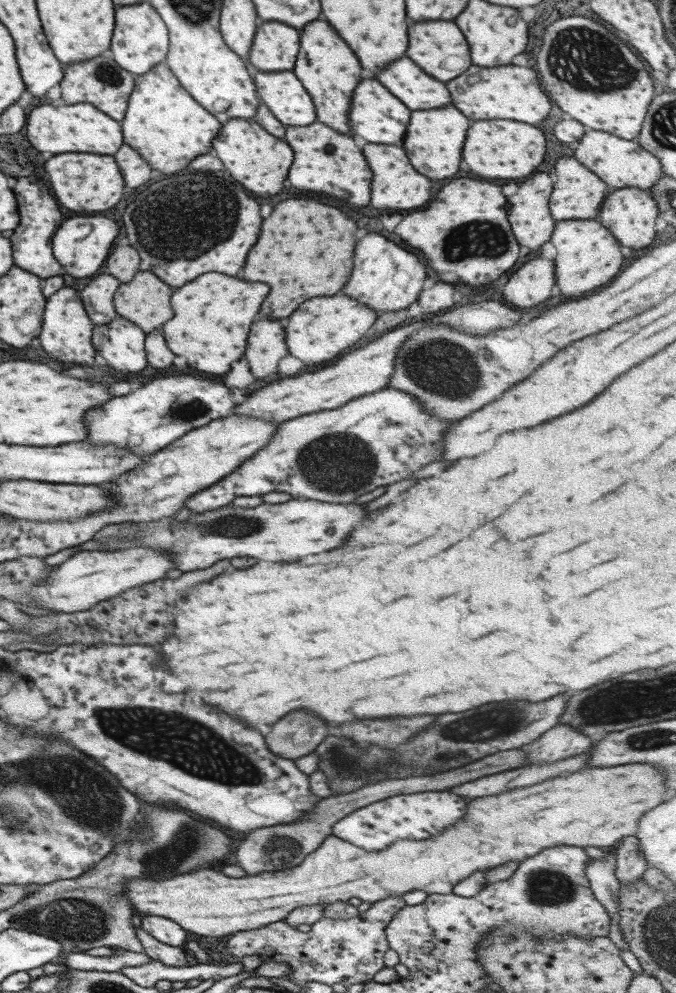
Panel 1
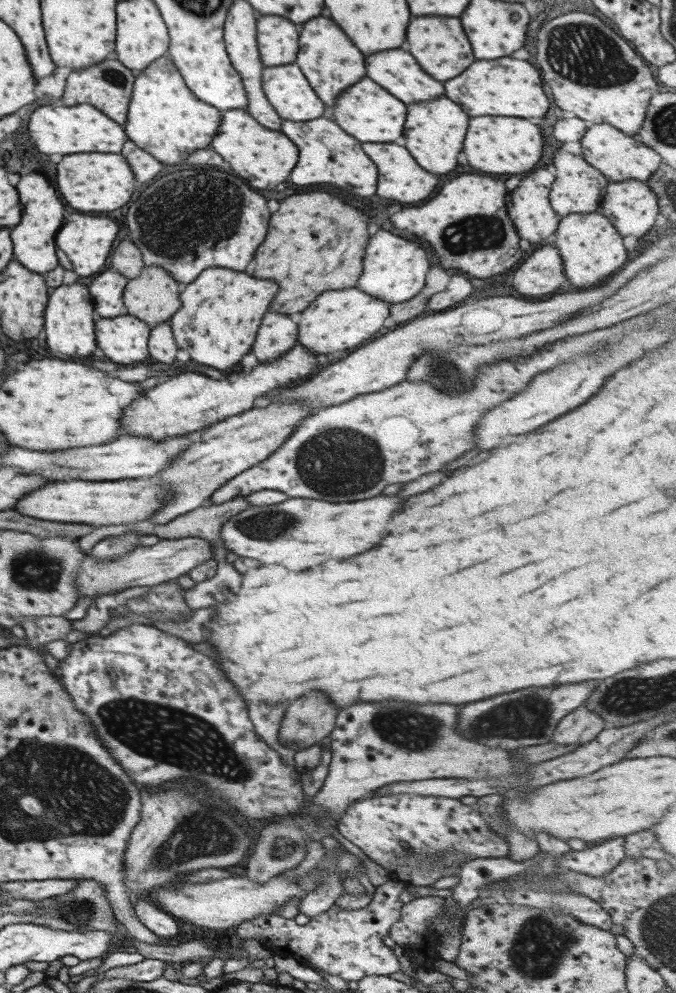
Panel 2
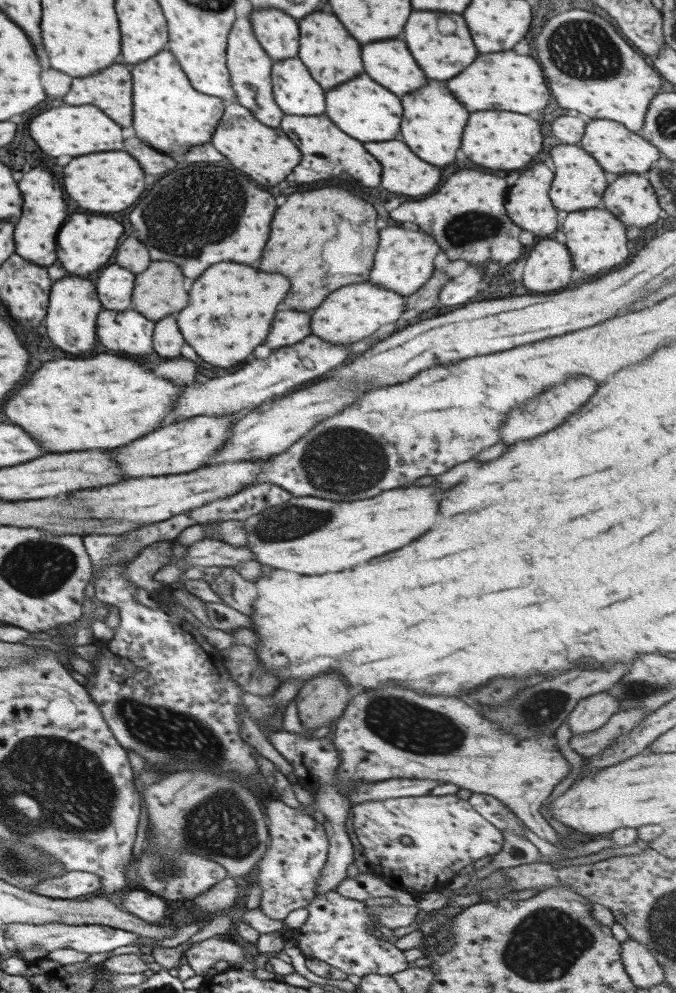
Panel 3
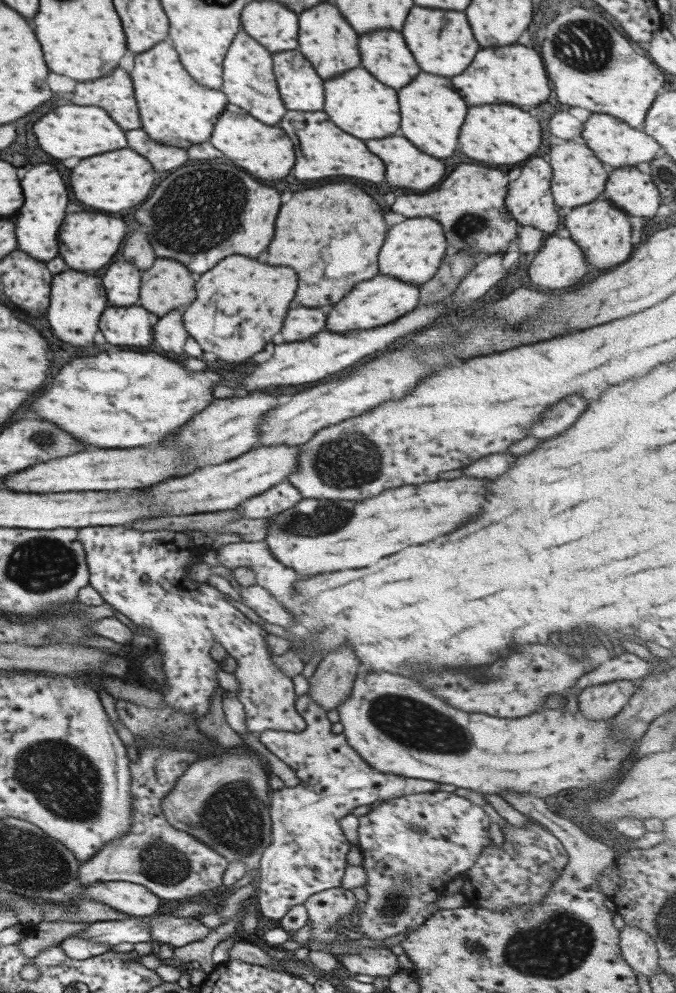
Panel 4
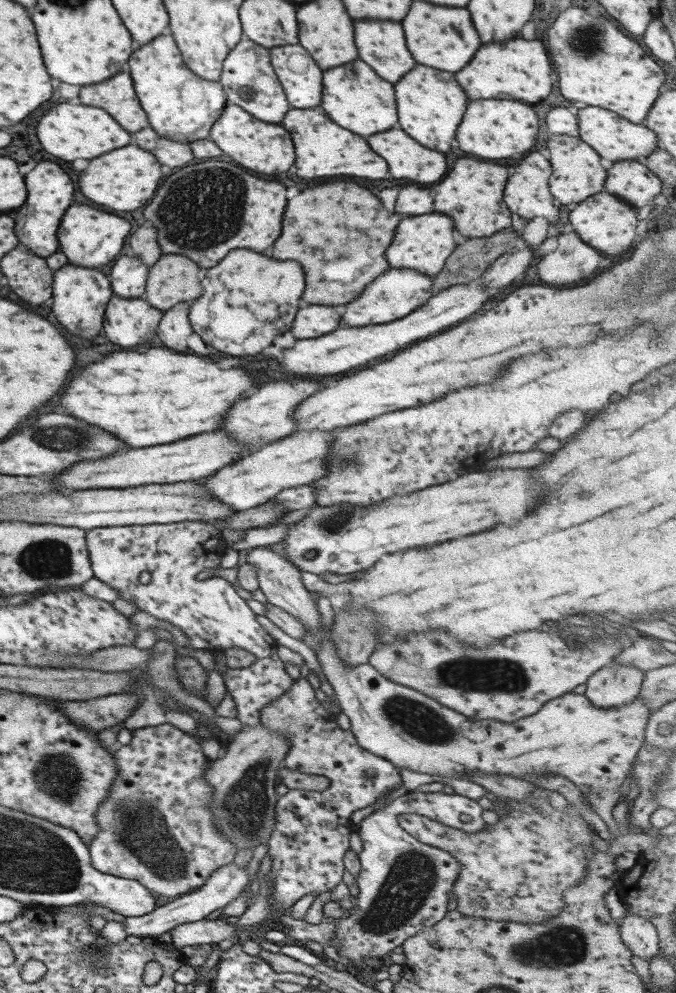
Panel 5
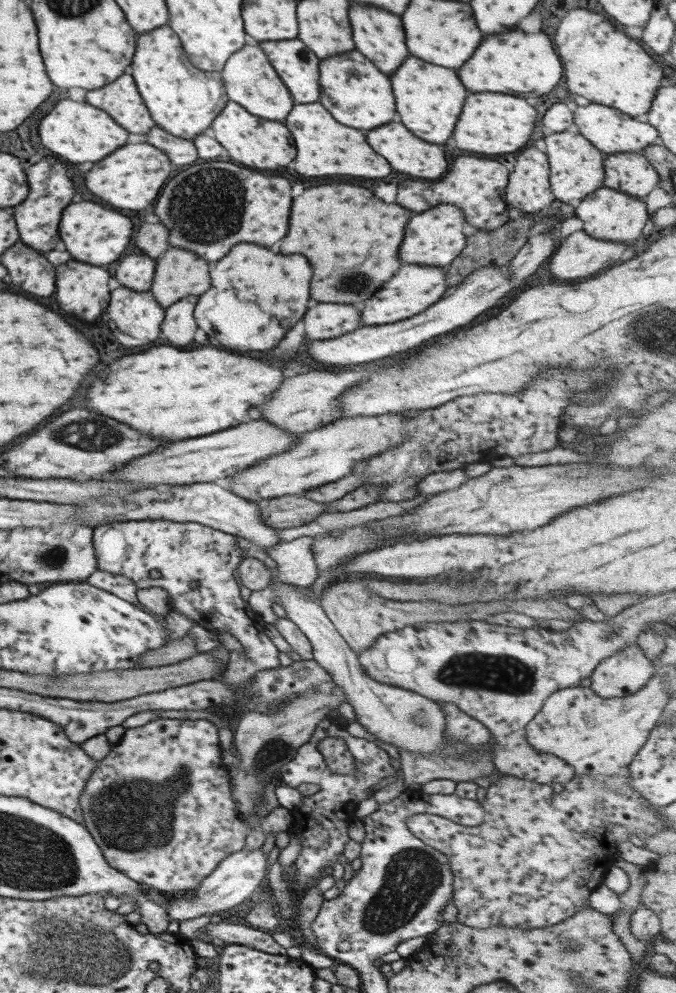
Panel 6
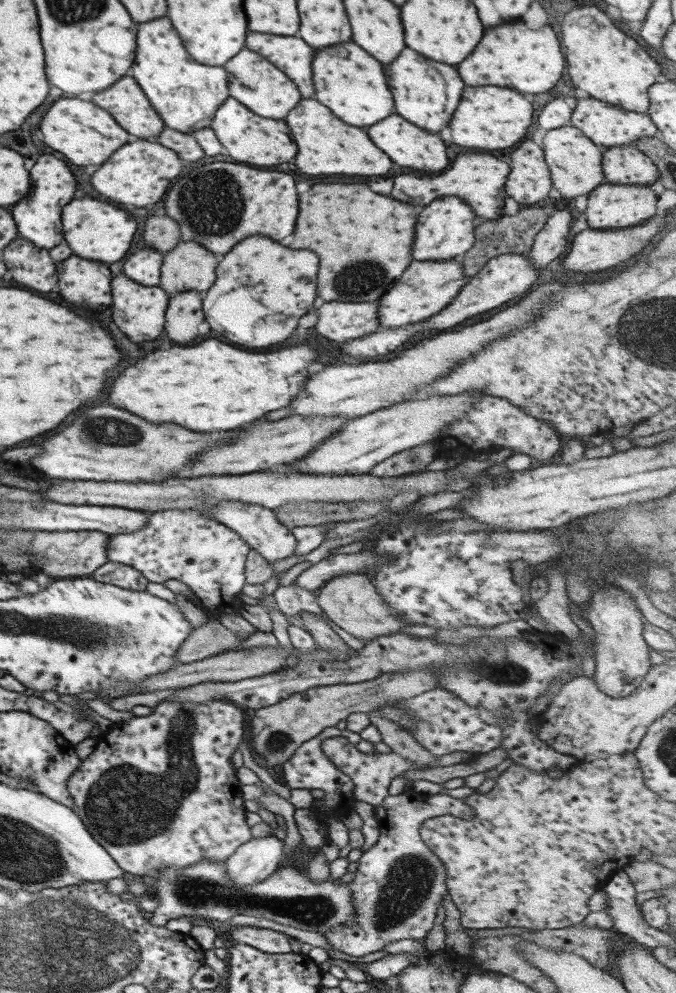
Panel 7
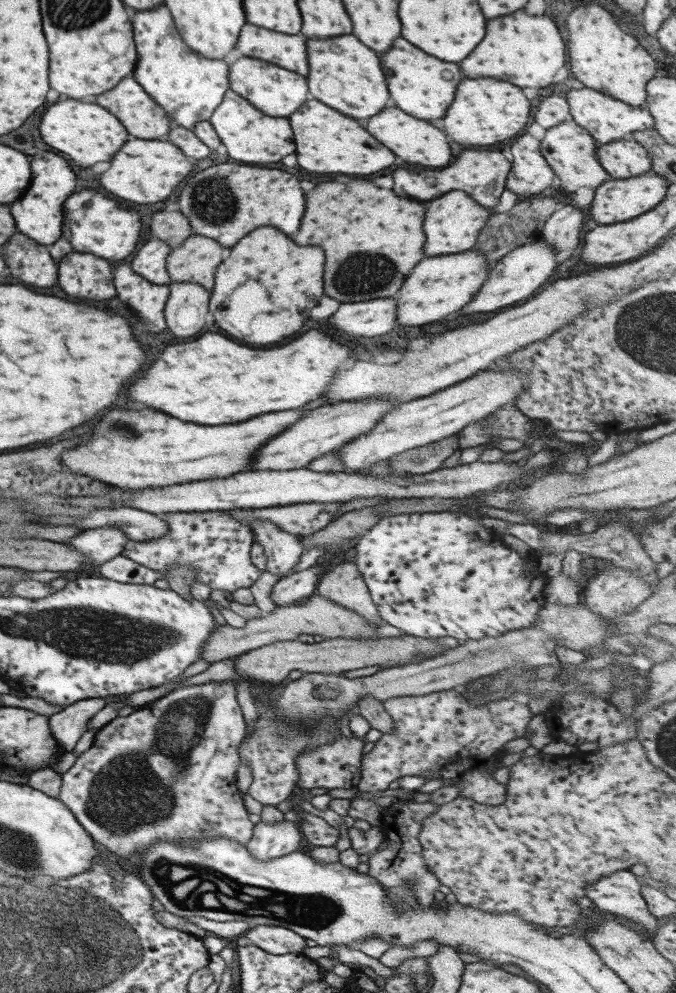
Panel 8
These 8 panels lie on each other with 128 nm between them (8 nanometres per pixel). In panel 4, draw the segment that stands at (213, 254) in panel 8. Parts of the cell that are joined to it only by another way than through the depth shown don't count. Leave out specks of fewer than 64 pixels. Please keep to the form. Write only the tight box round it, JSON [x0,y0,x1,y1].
[137,258,195,318]

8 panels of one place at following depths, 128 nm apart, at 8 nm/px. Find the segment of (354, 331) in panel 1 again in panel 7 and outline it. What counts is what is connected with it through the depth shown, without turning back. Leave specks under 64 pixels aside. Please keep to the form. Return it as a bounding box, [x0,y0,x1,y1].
[379,261,465,328]

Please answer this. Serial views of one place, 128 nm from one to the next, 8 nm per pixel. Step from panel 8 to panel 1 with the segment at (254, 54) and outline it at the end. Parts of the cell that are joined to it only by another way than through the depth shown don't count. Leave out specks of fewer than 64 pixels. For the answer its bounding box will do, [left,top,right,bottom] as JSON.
[252,70,316,126]

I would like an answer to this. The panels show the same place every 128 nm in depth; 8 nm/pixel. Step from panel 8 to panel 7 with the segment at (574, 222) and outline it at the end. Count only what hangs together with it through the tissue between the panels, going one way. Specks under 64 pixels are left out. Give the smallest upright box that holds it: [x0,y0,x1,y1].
[526,209,572,269]

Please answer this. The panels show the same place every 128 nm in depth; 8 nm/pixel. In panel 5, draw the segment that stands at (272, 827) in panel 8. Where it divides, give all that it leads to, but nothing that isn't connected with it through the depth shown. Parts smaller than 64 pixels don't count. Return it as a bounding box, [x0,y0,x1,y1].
[121,862,250,939]

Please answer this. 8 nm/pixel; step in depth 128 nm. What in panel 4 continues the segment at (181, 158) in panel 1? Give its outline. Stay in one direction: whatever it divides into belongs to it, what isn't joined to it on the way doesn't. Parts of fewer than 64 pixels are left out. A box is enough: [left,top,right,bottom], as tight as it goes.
[129,40,228,148]

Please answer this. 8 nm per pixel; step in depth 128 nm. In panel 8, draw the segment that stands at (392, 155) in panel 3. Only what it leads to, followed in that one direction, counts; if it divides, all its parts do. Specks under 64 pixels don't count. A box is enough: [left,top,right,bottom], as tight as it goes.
[367,108,449,166]

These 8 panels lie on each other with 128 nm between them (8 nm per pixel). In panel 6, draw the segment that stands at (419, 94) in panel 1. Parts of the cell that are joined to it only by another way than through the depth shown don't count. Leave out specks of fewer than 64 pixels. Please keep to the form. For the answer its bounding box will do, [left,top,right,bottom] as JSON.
[349,2,407,74]

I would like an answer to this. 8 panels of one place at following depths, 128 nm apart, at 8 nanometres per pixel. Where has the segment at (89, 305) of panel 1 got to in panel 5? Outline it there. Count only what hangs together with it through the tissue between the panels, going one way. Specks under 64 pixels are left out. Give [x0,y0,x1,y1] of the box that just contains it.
[108,258,148,298]

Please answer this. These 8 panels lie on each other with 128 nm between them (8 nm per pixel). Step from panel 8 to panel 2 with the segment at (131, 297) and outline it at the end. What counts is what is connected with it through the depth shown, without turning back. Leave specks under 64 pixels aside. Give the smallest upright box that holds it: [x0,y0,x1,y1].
[94,315,150,364]

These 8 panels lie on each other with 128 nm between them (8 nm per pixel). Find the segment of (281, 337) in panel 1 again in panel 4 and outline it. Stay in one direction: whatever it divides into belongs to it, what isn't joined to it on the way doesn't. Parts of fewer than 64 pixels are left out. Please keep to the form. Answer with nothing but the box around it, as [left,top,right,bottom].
[281,308,325,342]

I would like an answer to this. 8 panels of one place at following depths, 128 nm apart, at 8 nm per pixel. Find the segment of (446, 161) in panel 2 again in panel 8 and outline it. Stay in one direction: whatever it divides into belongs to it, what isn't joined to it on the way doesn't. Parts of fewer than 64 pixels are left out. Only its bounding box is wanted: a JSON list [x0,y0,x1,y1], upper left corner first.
[381,38,461,120]

